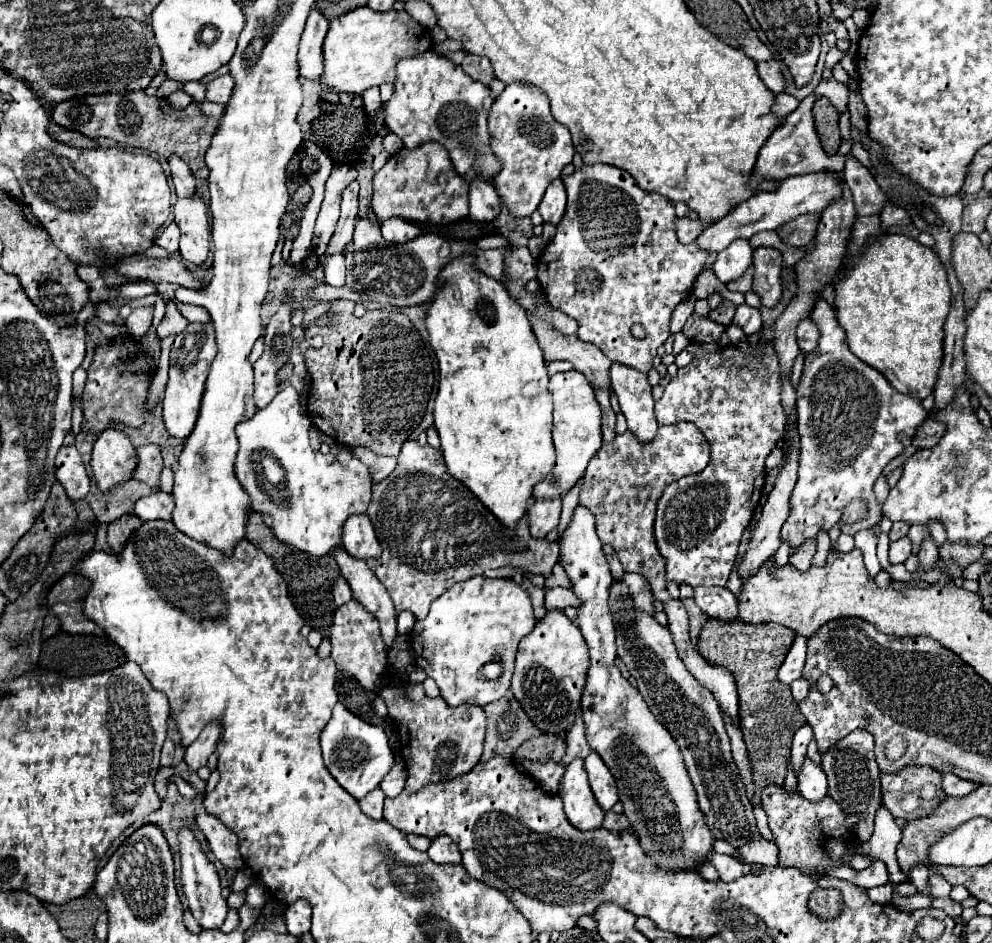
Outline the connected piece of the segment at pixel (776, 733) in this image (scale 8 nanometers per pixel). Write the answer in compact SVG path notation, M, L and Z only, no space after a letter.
M709 618L701 626L697 644L701 656L733 672L739 688L739 718L753 766L755 802L761 802L759 792L763 786L785 782L785 766L790 757L795 730L805 724L805 716L799 712L799 706L791 696L791 688L777 680L779 664L785 660L793 638L795 634L789 628L773 622L749 624L741 620L727 622Z

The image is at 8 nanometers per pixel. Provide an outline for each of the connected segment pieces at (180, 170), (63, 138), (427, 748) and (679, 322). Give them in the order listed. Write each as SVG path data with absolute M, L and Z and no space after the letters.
M173 154L169 158L169 166L171 166L171 178L173 178L173 184L175 184L175 192L179 198L183 196L193 196L195 194L195 178L189 170L189 166L177 158L177 154Z
M49 124L49 132L51 132L51 136L55 138L55 140L59 140L59 142L65 142L65 144L69 144L69 146L83 146L83 148L95 148L97 146L97 142L93 140L93 138L89 138L89 136L81 136L79 132L73 132L73 130L69 130L69 128L61 128L59 124Z
M351 600L337 608L331 626L331 658L341 672L357 678L357 682L374 695L380 696L389 710L389 718L397 724L399 740L403 746L403 758L407 762L407 782L405 790L417 792L429 782L451 780L461 774L467 774L483 754L485 740L485 712L481 706L457 706L451 708L441 696L429 698L423 692L419 682L393 684L388 674L387 650L381 640L379 624Z
M695 294L687 296L675 310L673 310L673 316L671 316L671 332L679 332L685 324L685 320L693 314L693 306L695 306Z

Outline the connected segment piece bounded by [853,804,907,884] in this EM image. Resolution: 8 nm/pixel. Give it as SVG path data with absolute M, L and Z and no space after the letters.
M881 804L881 808L877 808L877 814L875 814L875 830L871 834L871 840L866 843L857 840L853 848L863 856L871 856L875 860L885 862L889 870L889 880L895 884L901 884L907 880L907 876L903 876L895 858L895 848L899 840L901 840L901 828L897 826L895 818L885 808L885 804Z

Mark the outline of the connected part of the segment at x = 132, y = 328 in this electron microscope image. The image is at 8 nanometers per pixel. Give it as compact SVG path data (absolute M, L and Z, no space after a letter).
M145 306L145 308L135 308L131 312L131 316L125 320L125 324L135 340L139 340L149 330L151 318L153 318L153 306Z

